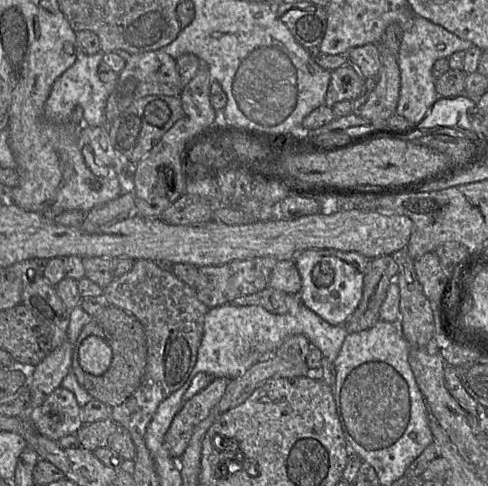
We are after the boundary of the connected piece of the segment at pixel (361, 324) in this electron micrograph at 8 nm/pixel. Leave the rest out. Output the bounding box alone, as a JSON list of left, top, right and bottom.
[343,256,397,334]

